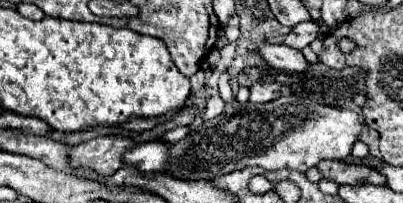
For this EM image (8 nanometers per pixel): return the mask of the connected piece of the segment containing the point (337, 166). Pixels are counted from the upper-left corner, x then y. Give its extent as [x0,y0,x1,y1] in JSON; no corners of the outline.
[317,160,387,184]

